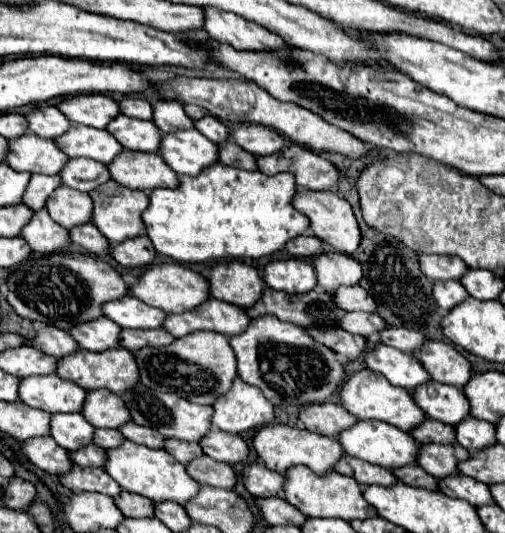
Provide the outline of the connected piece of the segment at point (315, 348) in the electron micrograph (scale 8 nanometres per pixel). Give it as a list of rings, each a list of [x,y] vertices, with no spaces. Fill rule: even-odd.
[[[274,315],[252,319],[246,333],[230,337],[230,345],[238,359],[240,379],[258,387],[276,407],[290,405],[298,409],[312,403],[326,403],[342,387],[342,381],[346,381],[344,365],[332,349],[314,341],[306,329],[280,321]]]

